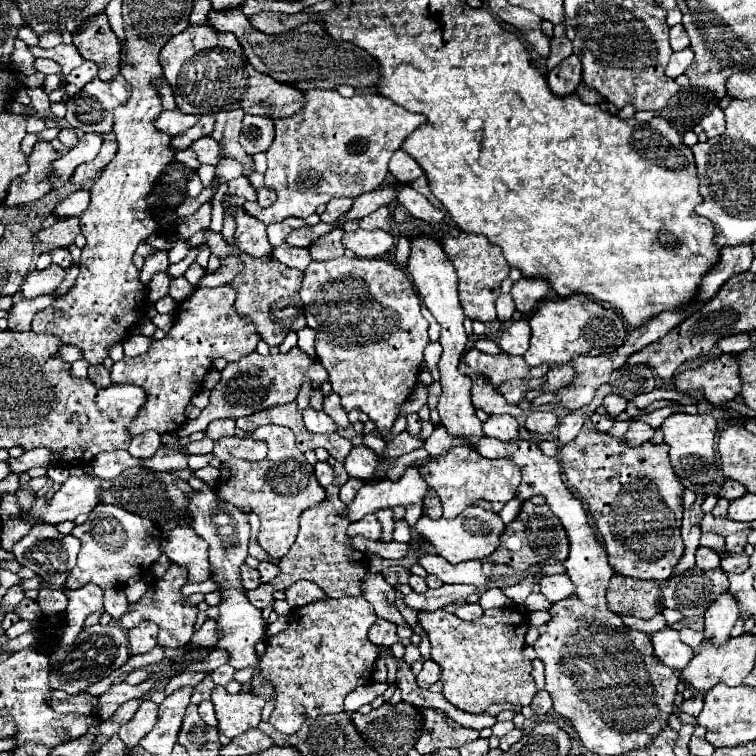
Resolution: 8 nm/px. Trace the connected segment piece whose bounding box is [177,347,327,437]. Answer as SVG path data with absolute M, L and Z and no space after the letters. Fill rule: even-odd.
M293 347L285 355L283 353L259 355L257 351L249 353L249 355L241 357L239 361L229 363L221 371L221 379L211 391L209 405L201 411L201 415L195 421L185 421L185 425L177 431L177 437L187 437L195 431L205 431L207 425L215 419L225 419L225 417L239 419L239 417L247 417L251 413L257 413L261 409L267 409L271 405L291 403L291 401L295 401L295 397L299 393L303 375L309 375L313 379L315 389L319 389L321 383L327 379L327 371L323 369L323 365L317 359L311 359L309 355L299 351L297 347Z

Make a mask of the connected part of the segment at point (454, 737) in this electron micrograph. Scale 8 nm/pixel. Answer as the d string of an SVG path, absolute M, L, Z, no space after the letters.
M419 709L419 711L423 713L425 729L423 729L423 737L417 741L415 749L421 755L433 753L441 747L461 747L465 743L479 739L479 731L457 725L453 719L449 719L439 709Z

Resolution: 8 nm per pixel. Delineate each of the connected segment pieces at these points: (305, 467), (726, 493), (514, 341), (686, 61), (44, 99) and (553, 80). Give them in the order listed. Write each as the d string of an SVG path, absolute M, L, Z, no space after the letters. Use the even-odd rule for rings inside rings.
M266 425L252 432L255 440L269 443L269 453L263 461L243 461L243 459L227 459L219 467L219 481L215 485L215 493L219 499L239 505L241 509L251 507L253 513L261 519L259 545L279 561L291 549L299 529L299 517L305 509L319 505L325 499L325 489L315 481L313 465L307 463L303 453L295 445L295 435L291 429L279 425Z
M725 481L723 485L721 485L721 489L719 489L719 497L727 497L727 501L733 501L733 499L737 499L737 497L741 497L743 493L747 493L737 481Z
M525 319L513 321L501 335L501 349L507 355L523 355L529 349L529 335L531 327L527 325Z
M683 49L683 51L673 53L671 59L669 59L669 65L665 67L665 75L671 77L671 79L683 75L685 69L691 65L691 61L693 61L693 53L691 53L691 49Z
M25 85L25 89L27 89L27 95L33 101L33 109L37 113L47 113L49 111L49 97L47 97L47 93L41 87L27 87Z
M571 55L571 57L563 59L559 67L549 71L547 81L549 81L549 87L555 95L559 95L559 97L571 95L581 81L581 61L579 61L579 57Z

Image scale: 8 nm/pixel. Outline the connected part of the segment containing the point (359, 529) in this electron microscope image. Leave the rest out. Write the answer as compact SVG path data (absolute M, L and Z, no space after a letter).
M367 515L367 517L363 517L363 519L355 521L355 523L349 523L347 533L351 537L363 535L367 539L379 539L381 537L381 525L379 525L379 521L377 521L375 515Z

